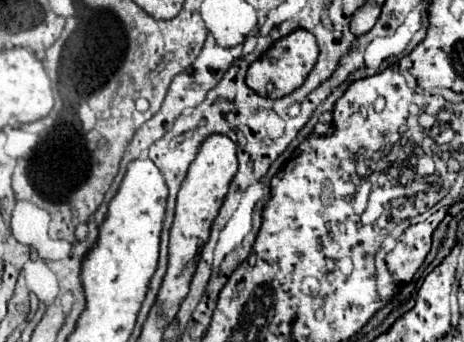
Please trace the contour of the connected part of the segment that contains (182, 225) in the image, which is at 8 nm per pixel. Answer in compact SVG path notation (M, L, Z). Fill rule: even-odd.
M210 134L198 148L196 158L192 160L188 174L180 186L178 198L176 198L176 216L170 230L170 248L168 248L168 270L162 280L160 292L156 296L156 308L164 310L168 320L174 320L182 300L188 294L190 280L194 276L196 268L196 256L202 244L210 236L212 220L216 218L224 196L228 194L228 184L234 178L238 170L238 158L236 158L236 144L224 136L224 134Z

